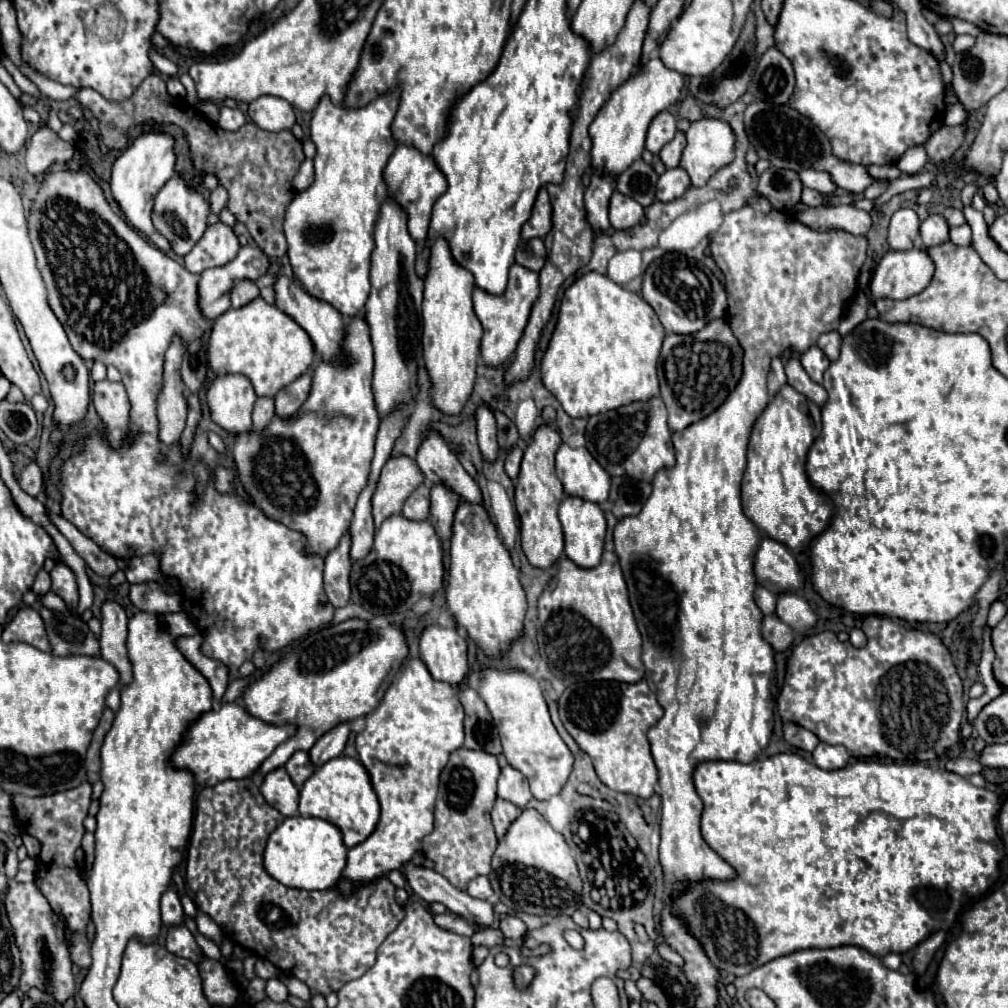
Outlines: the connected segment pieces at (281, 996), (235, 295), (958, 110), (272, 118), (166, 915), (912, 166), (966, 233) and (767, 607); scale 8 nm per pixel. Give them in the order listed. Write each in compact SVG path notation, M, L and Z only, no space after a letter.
M268 979L266 981L266 995L272 1001L286 1001L288 997L288 989L284 987L284 983L280 979Z
M242 279L242 281L236 281L236 285L232 287L230 301L232 301L232 307L242 307L242 305L250 303L252 299L256 299L258 295L260 295L260 291L258 291L256 283L250 279Z
M960 103L948 105L948 109L946 109L946 117L944 117L944 123L946 123L946 125L966 123L966 119L968 119L968 113L962 109L962 105L960 105Z
M272 95L254 99L248 105L248 115L258 127L262 127L266 131L292 129L292 125L296 123L292 105L280 97L272 97Z
M166 889L162 899L160 899L160 907L162 907L162 921L166 927L174 925L174 923L182 923L182 905L180 905L180 899L176 895L176 891L172 889Z
M914 145L910 147L902 159L898 161L898 167L906 173L906 175L916 175L920 169L924 169L924 165L928 163L928 155L924 151L922 145Z
M960 225L950 229L950 241L960 247L970 247L972 245L972 229L970 225Z
M758 585L756 593L754 593L754 599L756 599L756 605L760 607L760 611L764 615L772 615L774 613L774 599L776 599L774 593L770 593L768 589L764 589L764 587Z

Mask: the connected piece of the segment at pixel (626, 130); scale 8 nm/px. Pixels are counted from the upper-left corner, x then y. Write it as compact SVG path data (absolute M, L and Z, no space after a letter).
M660 57L642 63L634 75L630 75L620 87L616 87L610 99L602 105L596 119L590 125L592 137L592 167L612 175L620 175L634 159L644 151L646 131L652 119L668 109L680 97L684 89L684 77L678 71L668 69Z

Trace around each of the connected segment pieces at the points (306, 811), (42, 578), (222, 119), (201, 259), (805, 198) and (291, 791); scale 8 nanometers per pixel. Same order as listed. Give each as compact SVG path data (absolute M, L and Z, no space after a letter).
M336 757L314 771L314 775L300 789L300 815L320 817L336 825L344 835L344 845L354 847L362 843L376 827L380 817L378 797L372 789L368 771L352 757Z
M40 569L38 575L36 575L36 581L34 581L34 585L32 585L32 591L34 591L38 597L42 597L42 595L46 595L46 593L50 591L50 585L52 585L50 573L48 573L46 569Z
M222 107L220 109L220 117L218 117L218 125L226 131L236 131L246 123L246 117L240 109L230 109L230 107Z
M222 221L210 225L194 249L184 257L190 273L202 273L210 267L222 267L230 263L240 249L238 237L230 225Z
M804 189L802 191L802 203L808 207L818 207L818 205L824 205L824 197L814 189Z
M284 767L268 773L260 787L266 803L278 809L284 817L292 817L298 813L298 787L292 783L288 771Z

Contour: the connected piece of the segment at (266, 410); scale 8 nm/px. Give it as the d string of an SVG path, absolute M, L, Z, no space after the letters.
M258 397L252 413L254 429L258 431L258 427L266 427L266 423L270 423L272 417L274 417L274 397Z

